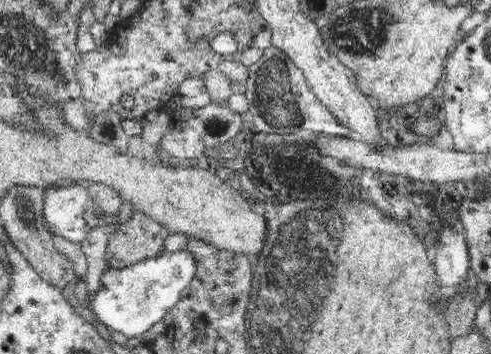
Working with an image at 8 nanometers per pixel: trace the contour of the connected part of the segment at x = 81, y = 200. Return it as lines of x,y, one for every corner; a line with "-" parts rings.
64,183
45,188
44,219
52,234
70,242
86,238
84,206
88,200
87,186
82,183

